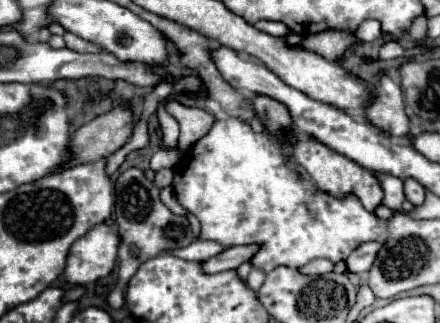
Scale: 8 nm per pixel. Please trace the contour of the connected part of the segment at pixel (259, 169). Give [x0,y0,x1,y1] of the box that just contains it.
[173,116,379,274]

